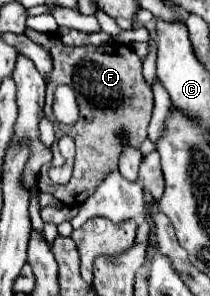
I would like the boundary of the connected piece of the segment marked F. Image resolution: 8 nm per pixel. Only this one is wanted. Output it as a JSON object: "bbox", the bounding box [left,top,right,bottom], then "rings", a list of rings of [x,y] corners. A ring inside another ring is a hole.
{"bbox":[25,27,153,207],"rings":[[[29,27],[25,29],[25,35],[33,43],[45,47],[53,59],[53,71],[47,81],[45,107],[51,107],[55,85],[61,83],[75,87],[75,91],[87,99],[87,109],[83,117],[73,127],[65,129],[67,135],[71,135],[77,143],[75,171],[69,185],[51,183],[51,179],[43,171],[39,173],[39,181],[37,181],[41,191],[53,193],[61,203],[69,207],[81,205],[89,195],[95,193],[95,189],[101,185],[105,175],[117,169],[117,159],[121,155],[121,143],[123,143],[115,135],[117,127],[129,133],[131,145],[135,147],[139,147],[147,137],[147,125],[151,121],[151,109],[153,109],[153,91],[147,87],[141,75],[141,59],[127,45],[109,43],[105,47],[93,47],[93,45],[69,47],[63,45],[55,33],[39,33]]]}

